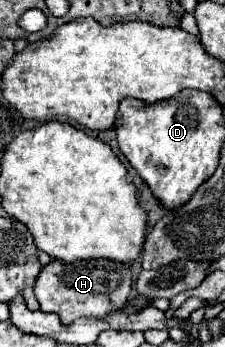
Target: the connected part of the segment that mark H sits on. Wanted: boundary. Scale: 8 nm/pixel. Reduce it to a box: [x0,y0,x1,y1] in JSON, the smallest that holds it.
[34,260,132,324]

